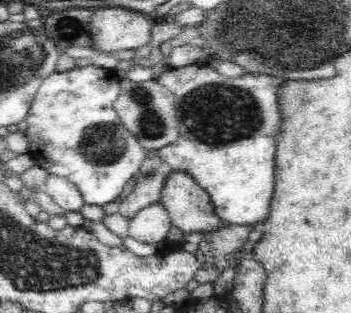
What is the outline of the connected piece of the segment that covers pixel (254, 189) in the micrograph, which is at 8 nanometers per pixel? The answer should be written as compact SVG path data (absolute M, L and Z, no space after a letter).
M211 60L167 68L157 80L173 92L176 103L175 123L180 129L180 137L157 150L159 158L169 164L171 171L183 171L191 175L210 197L216 216L228 225L259 225L268 219L275 186L276 136L280 123L280 107L277 90L283 78L247 72L232 79L222 76L211 68Z

